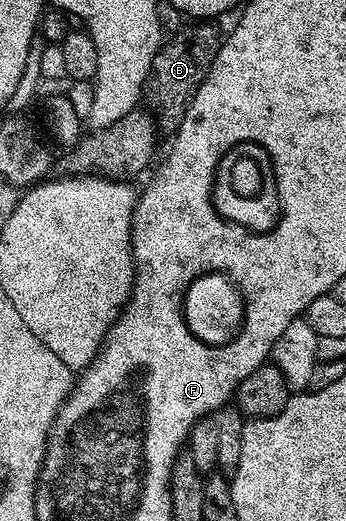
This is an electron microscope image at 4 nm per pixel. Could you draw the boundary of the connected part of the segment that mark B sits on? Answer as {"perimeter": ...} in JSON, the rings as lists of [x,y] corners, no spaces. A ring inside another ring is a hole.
{"perimeter":[[[192,22],[189,28],[181,30],[177,36],[172,36],[161,43],[158,54],[150,66],[150,75],[146,85],[146,104],[154,110],[156,126],[161,133],[175,133],[180,127],[182,118],[194,102],[194,94],[198,94],[198,86],[206,78],[210,66],[216,57],[216,51],[222,43],[222,32],[215,28],[212,22]]]}

